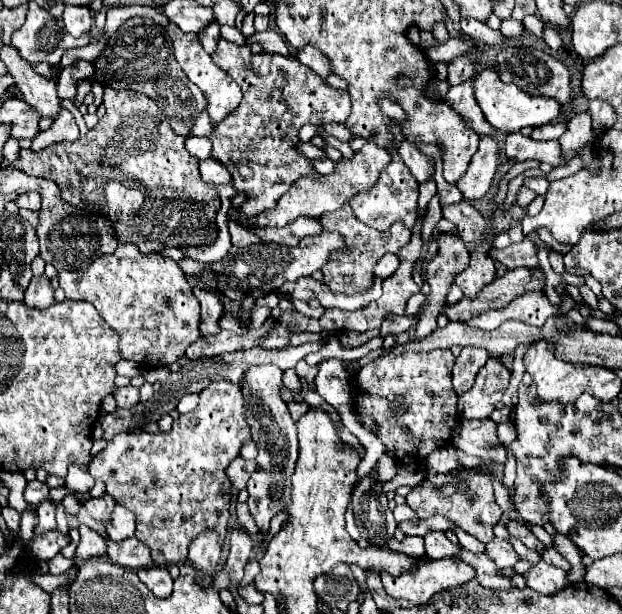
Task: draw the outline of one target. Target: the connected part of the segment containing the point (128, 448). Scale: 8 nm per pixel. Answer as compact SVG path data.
M219 380L212 382L199 394L199 404L187 416L181 416L173 422L171 432L123 432L117 434L107 448L95 456L89 464L89 474L95 480L103 480L107 492L115 498L117 504L129 508L137 516L135 536L149 546L153 562L157 566L183 564L187 560L187 548L191 540L199 534L213 530L219 534L219 544L225 542L227 522L229 522L229 502L231 502L231 480L225 470L229 462L239 456L239 450L245 440L251 438L251 428L245 420L245 398L240 387Z

